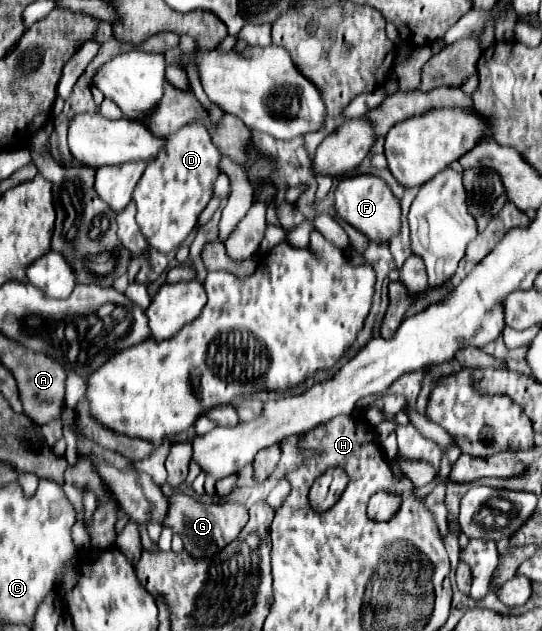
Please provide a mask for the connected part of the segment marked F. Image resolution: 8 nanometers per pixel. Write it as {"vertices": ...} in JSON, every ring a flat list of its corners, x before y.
{"vertices":[[355,175,341,179,335,187,335,211,341,219,365,233,371,241,389,241,399,233,399,201,393,197,387,183,377,175]]}

